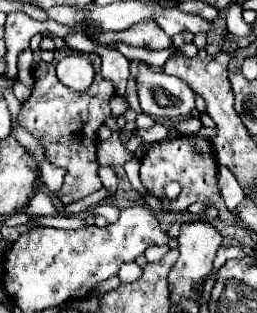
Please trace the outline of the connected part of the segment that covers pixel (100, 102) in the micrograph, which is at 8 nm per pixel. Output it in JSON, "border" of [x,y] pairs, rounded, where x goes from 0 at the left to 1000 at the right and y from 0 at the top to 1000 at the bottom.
{"border":[[[214,157],[214,195],[167,201],[152,195],[128,227],[128,291],[105,323],[89,323],[66,406],[113,419],[128,438],[144,438],[167,457],[175,502],[191,521],[237,534],[253,546],[253,572],[237,604],[214,617],[214,629],[245,649],[292,649],[377,604],[393,604],[393,578],[377,565],[377,457],[385,457],[385,406],[409,399],[409,387],[432,374],[424,316],[447,304],[447,278],[432,259],[393,246],[393,182],[377,169],[331,169],[362,214],[370,214],[370,259],[346,284],[346,297],[292,297],[230,265],[214,240],[214,208],[253,176],[323,176],[315,163],[276,157]]]}

